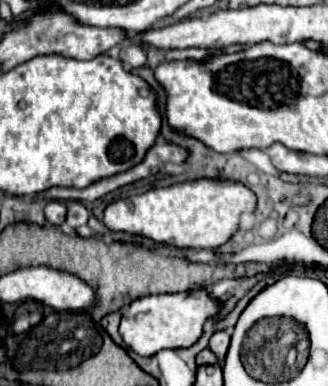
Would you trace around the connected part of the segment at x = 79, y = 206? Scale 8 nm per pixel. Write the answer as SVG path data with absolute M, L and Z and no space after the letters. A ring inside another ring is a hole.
M66 202L68 206L68 214L66 214L66 224L72 228L80 228L86 226L90 212L86 210L86 206L82 202Z

